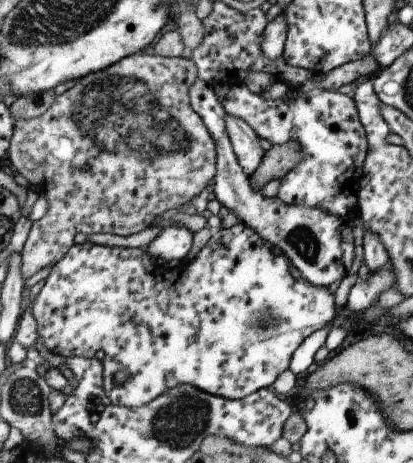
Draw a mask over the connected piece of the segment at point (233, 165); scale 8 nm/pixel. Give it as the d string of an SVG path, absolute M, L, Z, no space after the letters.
M199 78L191 85L190 95L192 107L206 121L218 144L218 176L213 184L218 202L235 213L243 224L255 229L268 243L279 248L309 284L327 289L329 284L342 279L353 260L352 228L347 225L349 218L320 208L283 204L277 197L265 198L255 190L251 178L237 160L228 133L228 114L223 103L217 100L213 87Z

